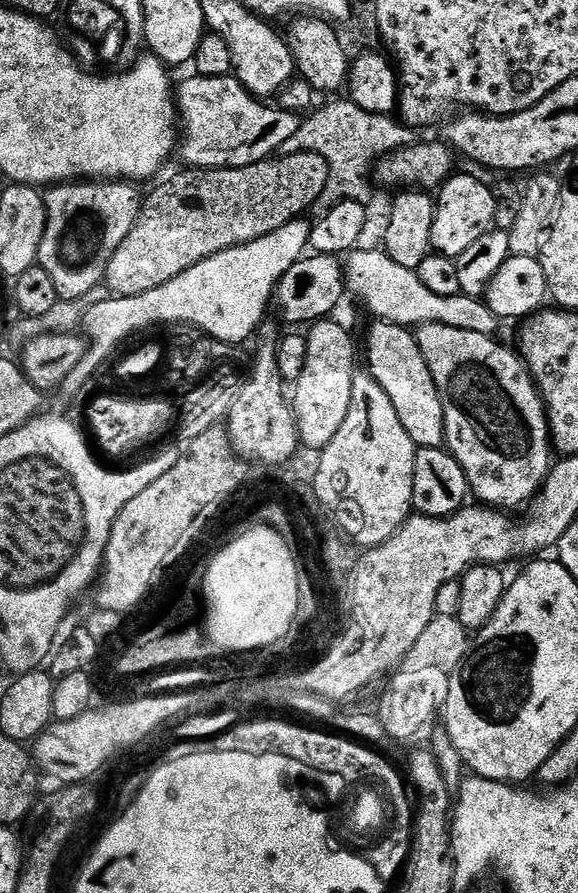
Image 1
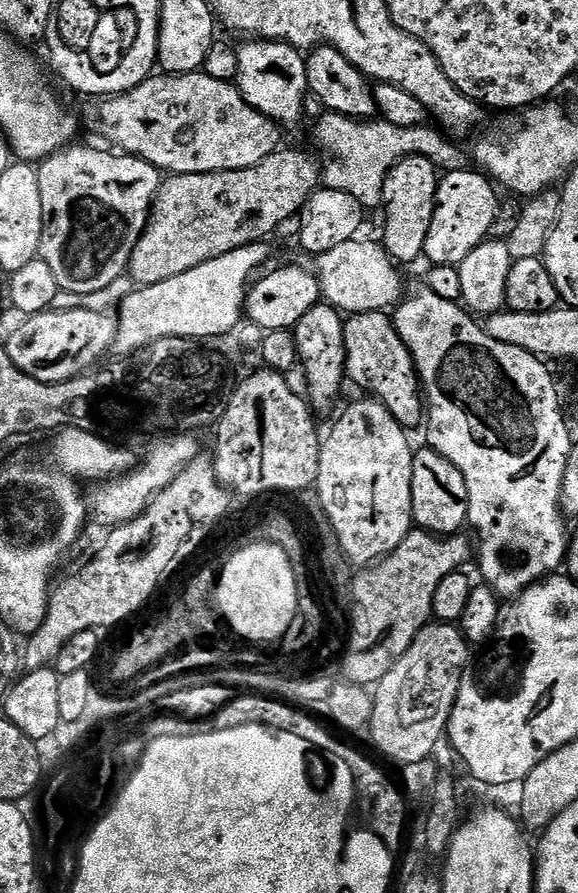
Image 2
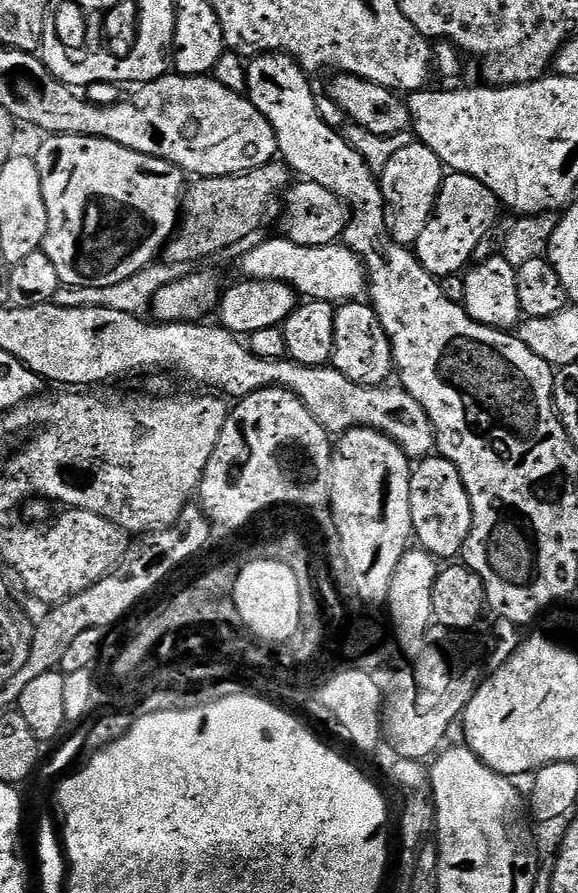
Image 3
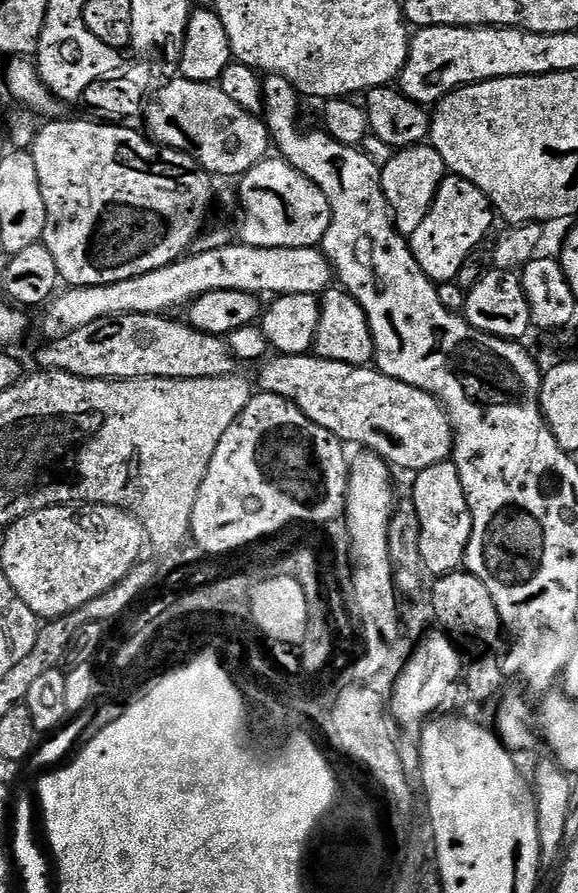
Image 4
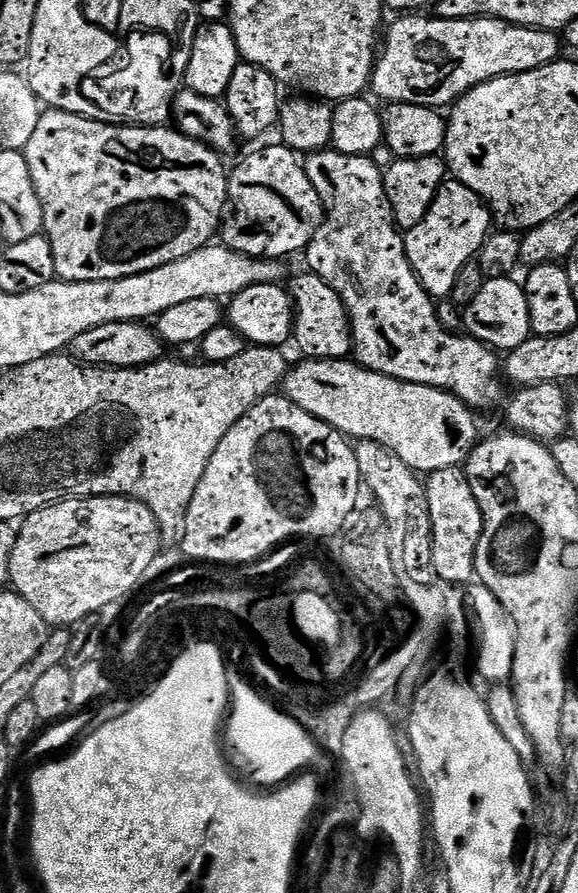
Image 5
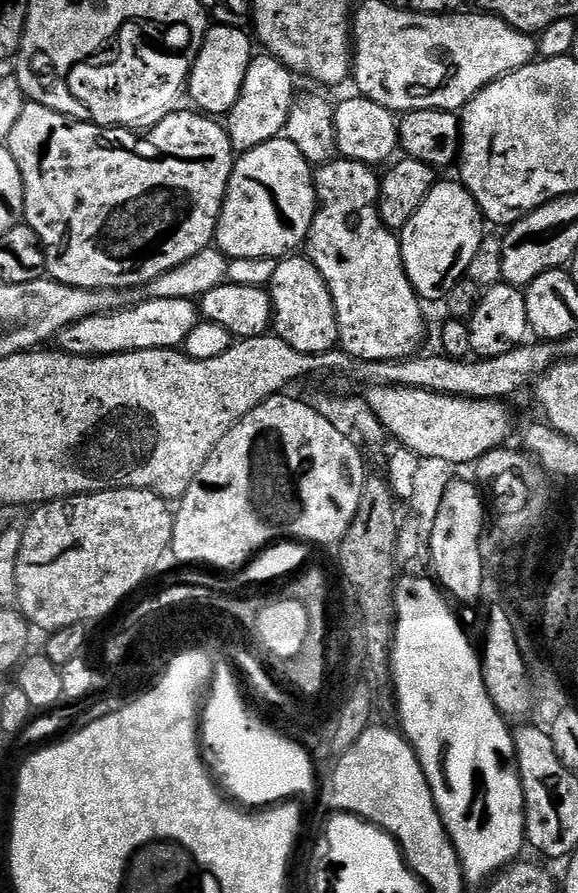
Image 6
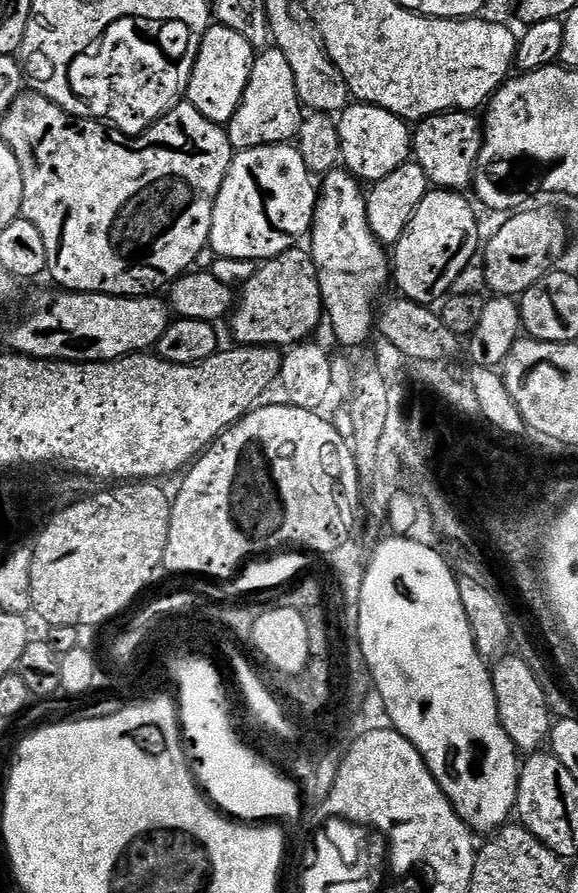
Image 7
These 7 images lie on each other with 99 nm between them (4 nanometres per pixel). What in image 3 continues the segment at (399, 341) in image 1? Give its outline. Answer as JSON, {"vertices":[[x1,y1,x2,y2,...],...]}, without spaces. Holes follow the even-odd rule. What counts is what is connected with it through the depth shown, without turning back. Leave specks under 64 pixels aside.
{"vertices":[[344,302,336,308,331,367,337,368,350,382,378,388,393,379,392,347,378,314,368,302]]}

